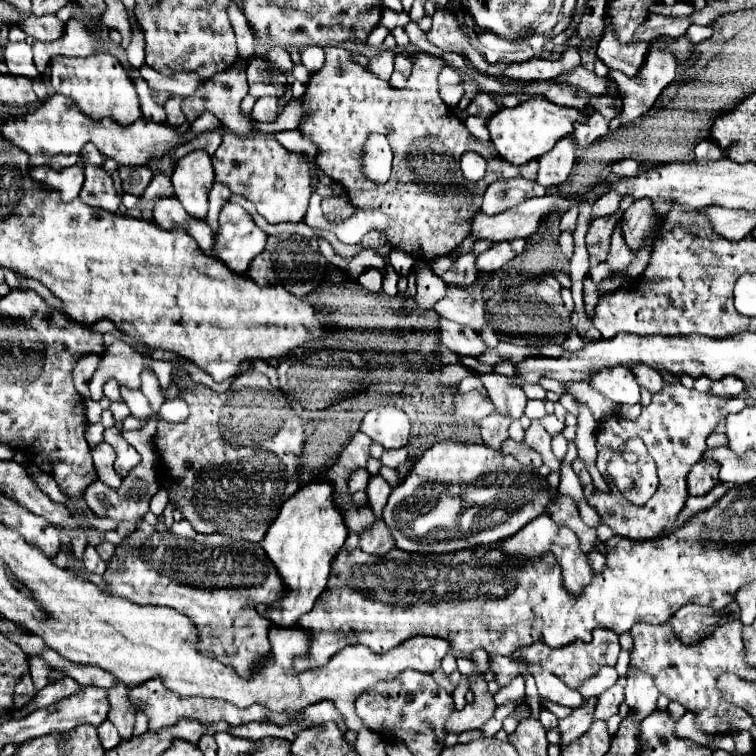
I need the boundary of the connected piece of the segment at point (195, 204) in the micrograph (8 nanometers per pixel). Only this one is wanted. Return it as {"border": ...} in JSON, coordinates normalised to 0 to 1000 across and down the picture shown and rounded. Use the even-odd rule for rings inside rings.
{"border":[[[261,197],[239,208],[226,231],[231,261],[239,266],[245,279],[258,290],[274,284],[274,255],[284,231],[276,202]]]}

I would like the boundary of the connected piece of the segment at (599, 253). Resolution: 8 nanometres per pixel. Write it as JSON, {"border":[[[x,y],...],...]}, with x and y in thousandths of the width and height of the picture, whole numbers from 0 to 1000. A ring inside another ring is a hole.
{"border":[[[811,282],[806,287],[784,290],[784,295],[779,300],[779,308],[776,308],[776,335],[782,340],[790,340],[792,345],[803,343],[806,316],[808,316],[808,308],[811,308],[819,287],[821,287],[821,282]]]}

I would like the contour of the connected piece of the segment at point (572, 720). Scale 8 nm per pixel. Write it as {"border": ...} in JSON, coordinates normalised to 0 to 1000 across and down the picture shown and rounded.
{"border":[[[790,922],[776,925],[776,930],[771,930],[769,935],[758,938],[758,943],[747,951],[739,954],[739,972],[742,972],[742,993],[747,993],[747,988],[758,980],[763,980],[784,956],[784,940],[787,940],[787,927]]]}

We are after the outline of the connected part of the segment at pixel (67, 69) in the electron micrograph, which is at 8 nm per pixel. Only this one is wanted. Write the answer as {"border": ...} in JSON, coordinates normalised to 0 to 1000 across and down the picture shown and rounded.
{"border":[[[123,70],[112,78],[73,73],[67,78],[65,97],[73,123],[94,128],[104,139],[104,144],[123,157],[144,155],[157,165],[171,165],[187,155],[179,112],[171,104],[163,86],[144,70]]]}

